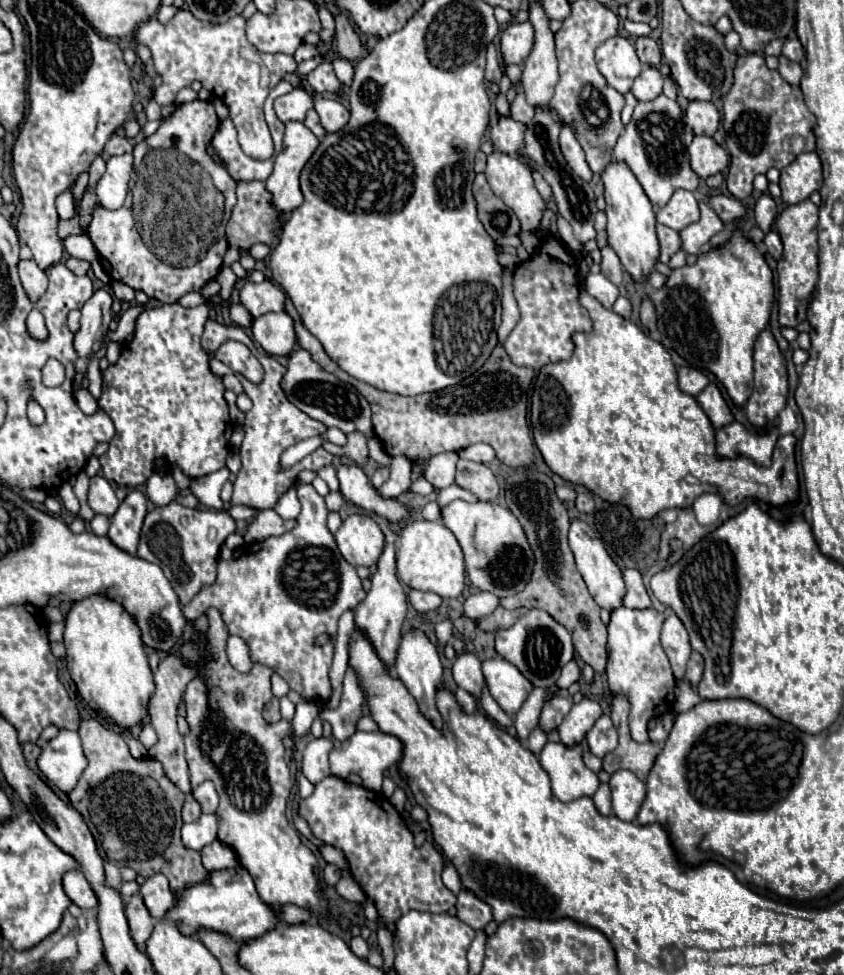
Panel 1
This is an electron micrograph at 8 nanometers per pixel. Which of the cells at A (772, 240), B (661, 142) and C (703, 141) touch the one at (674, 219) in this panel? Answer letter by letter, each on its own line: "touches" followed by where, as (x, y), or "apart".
A: apart
B: touches (673, 193)
C: apart

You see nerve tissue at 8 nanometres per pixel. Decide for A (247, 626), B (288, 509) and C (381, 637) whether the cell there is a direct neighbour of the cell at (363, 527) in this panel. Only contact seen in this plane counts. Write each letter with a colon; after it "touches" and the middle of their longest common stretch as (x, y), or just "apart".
A: touches (341, 553)
B: apart
C: touches (380, 555)

